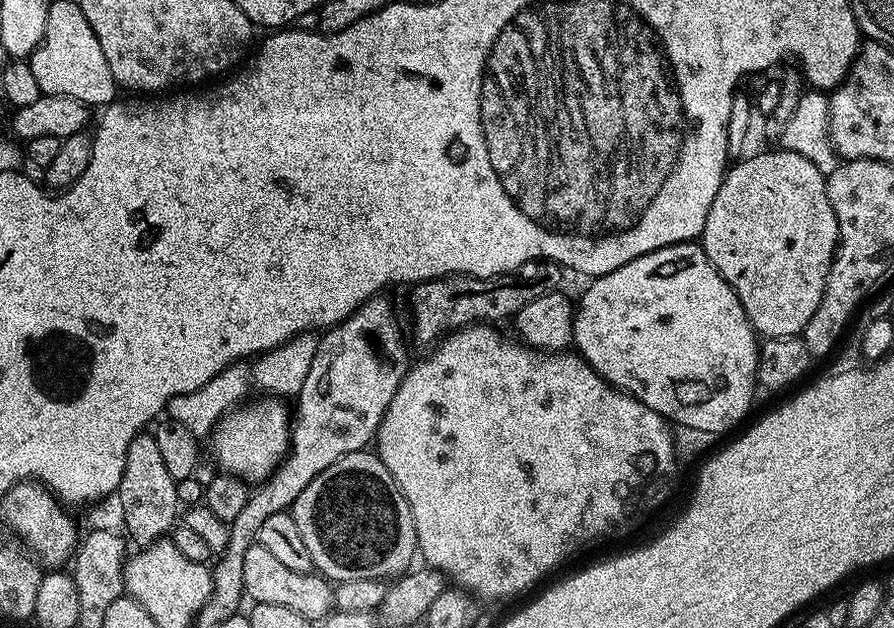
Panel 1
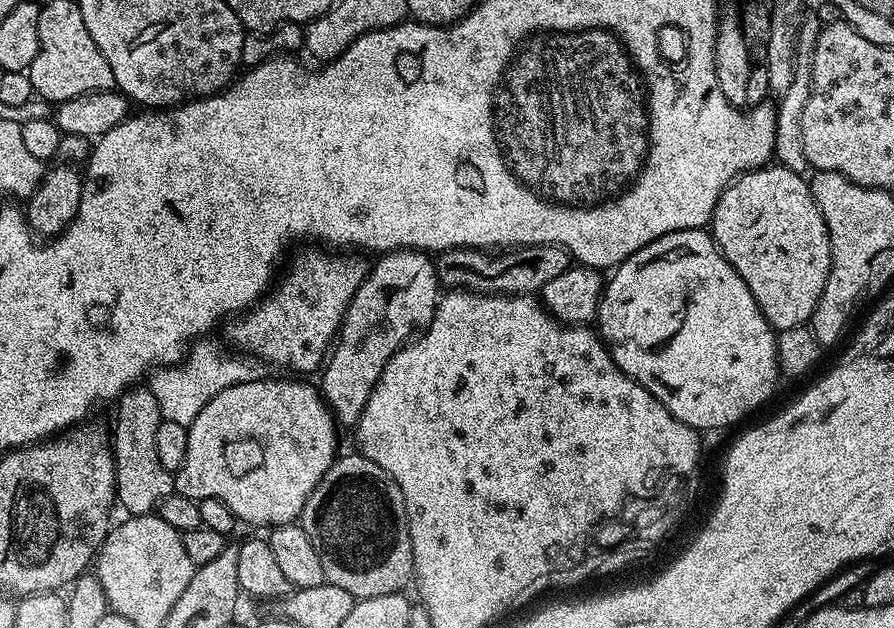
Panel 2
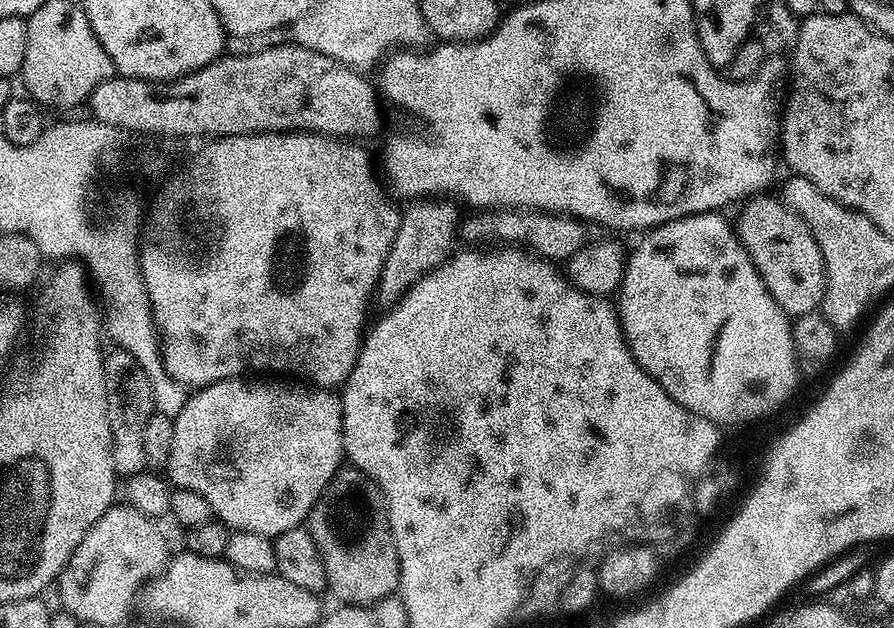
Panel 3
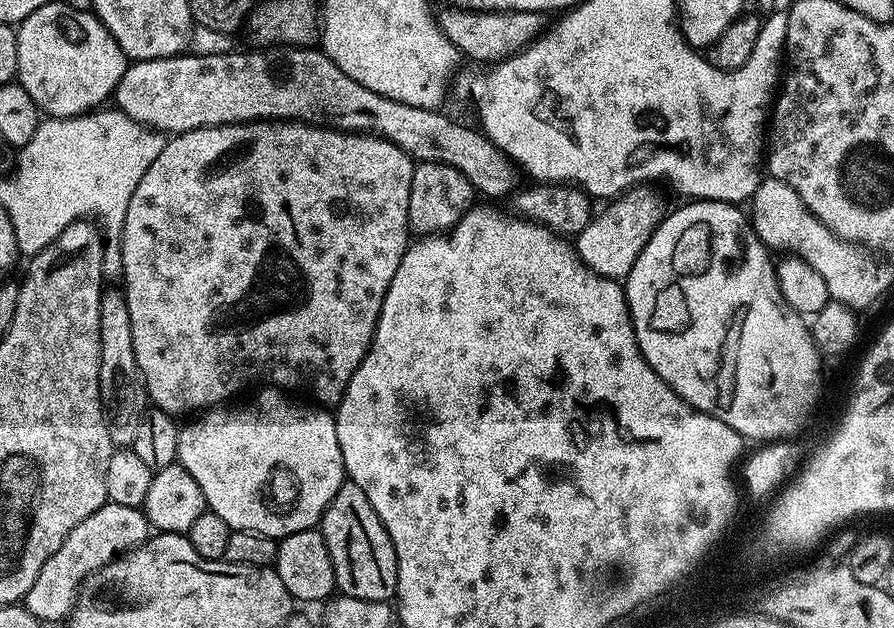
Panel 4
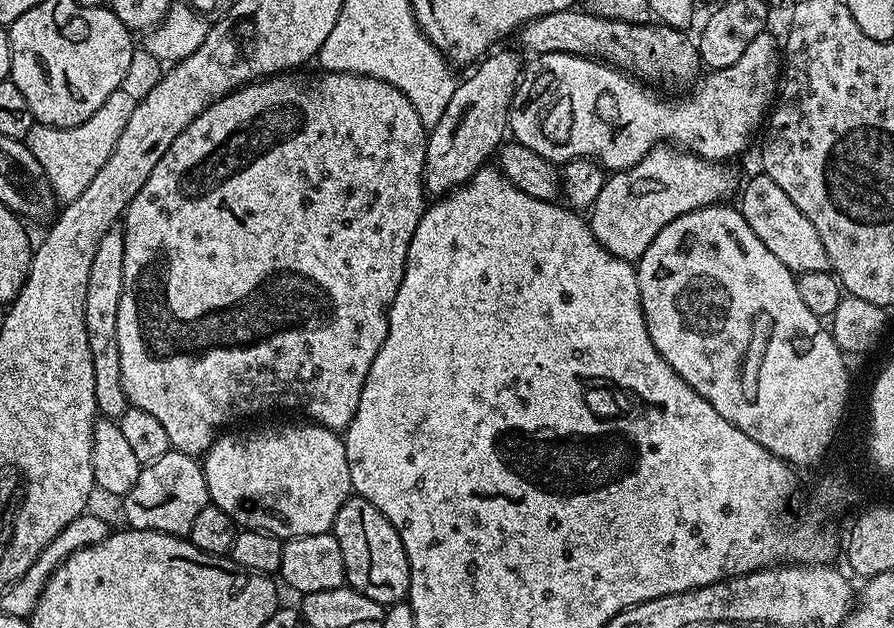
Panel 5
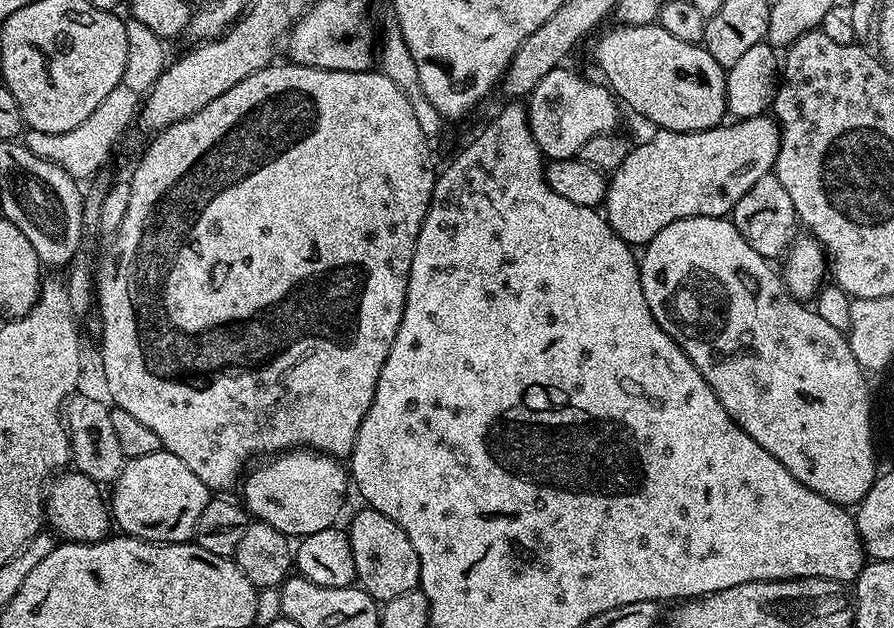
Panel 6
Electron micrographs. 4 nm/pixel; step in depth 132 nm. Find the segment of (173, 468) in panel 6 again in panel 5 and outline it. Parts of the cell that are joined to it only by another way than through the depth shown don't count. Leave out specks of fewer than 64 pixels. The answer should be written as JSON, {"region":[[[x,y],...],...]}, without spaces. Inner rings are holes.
{"region":[[[175,450],[162,454],[158,462],[143,465],[138,482],[134,482],[132,489],[122,498],[127,527],[165,532],[181,538],[187,537],[190,526],[194,526],[194,517],[209,503],[201,461]]]}

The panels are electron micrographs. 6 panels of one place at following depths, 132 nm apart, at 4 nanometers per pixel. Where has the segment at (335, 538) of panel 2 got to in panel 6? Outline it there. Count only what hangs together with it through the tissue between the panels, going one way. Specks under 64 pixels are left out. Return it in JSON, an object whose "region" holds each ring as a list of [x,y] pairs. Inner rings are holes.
{"region":[[[367,506],[361,507],[361,512],[352,520],[352,525],[347,525],[346,531],[350,538],[350,550],[354,550],[354,566],[359,587],[372,595],[373,600],[383,602],[395,598],[398,594],[406,594],[406,590],[414,590],[420,583],[420,563],[418,554],[410,542],[410,538],[386,514]]]}

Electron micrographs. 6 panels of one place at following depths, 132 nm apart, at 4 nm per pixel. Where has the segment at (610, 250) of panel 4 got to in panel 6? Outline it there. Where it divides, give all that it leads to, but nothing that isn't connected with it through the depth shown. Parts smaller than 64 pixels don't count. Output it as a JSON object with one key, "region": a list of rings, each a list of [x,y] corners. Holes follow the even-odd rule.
{"region":[[[771,115],[750,116],[748,120],[721,123],[718,128],[701,132],[653,131],[649,140],[644,140],[629,151],[626,162],[611,173],[608,194],[602,205],[608,225],[620,237],[633,246],[646,246],[670,222],[695,216],[723,216],[731,213],[733,206],[758,182],[775,169],[780,145],[780,126]]]}

